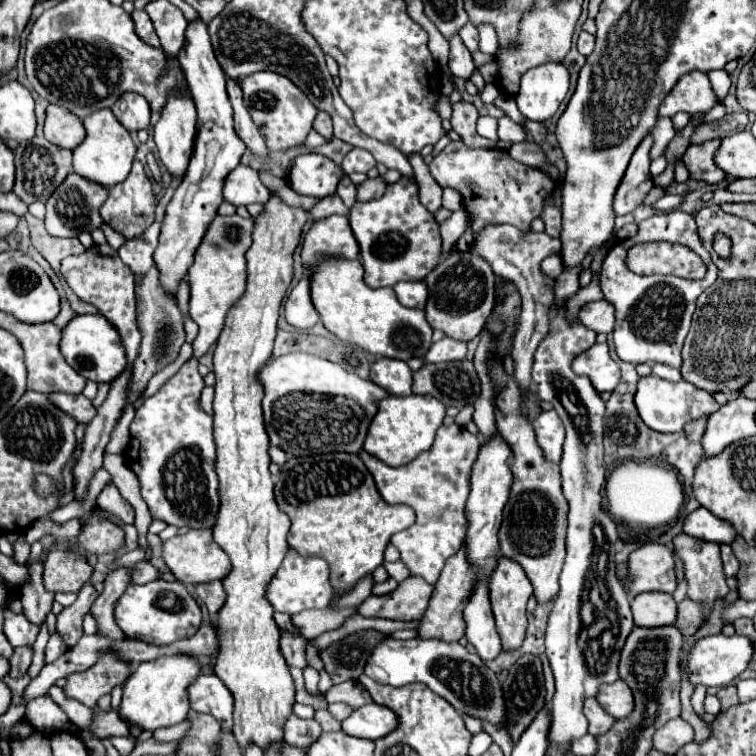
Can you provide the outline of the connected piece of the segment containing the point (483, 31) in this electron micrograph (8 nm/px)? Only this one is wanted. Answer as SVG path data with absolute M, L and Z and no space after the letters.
M490 24L478 26L480 30L480 52L494 56L498 52L498 40L496 40L496 32Z

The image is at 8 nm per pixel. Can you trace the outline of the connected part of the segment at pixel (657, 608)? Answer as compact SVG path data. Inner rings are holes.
M644 592L632 600L634 626L658 628L676 622L676 602L672 594Z

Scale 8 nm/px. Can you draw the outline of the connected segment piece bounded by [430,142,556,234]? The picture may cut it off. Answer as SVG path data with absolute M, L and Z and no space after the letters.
M450 142L432 162L430 174L442 188L454 188L462 194L466 210L476 218L474 234L486 224L514 224L520 230L530 230L530 222L540 216L544 198L556 188L556 182L530 166L524 166L506 150L472 150L462 142Z

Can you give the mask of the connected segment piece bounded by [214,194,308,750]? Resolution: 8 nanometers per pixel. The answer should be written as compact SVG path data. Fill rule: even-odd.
M276 194L270 196L266 210L254 220L254 242L246 252L248 260L248 286L244 296L232 306L226 316L224 330L216 342L214 350L214 374L216 374L216 396L214 396L214 440L216 440L216 474L218 474L218 496L220 510L214 524L214 540L222 546L222 550L230 558L230 572L222 578L226 602L214 618L218 624L218 654L216 654L216 676L226 684L226 688L234 696L234 738L238 746L244 750L248 744L256 744L266 750L266 744L274 740L284 742L282 724L286 724L286 716L292 714L296 704L296 688L286 666L286 660L280 650L280 628L274 622L274 608L266 602L264 590L274 576L276 568L282 564L288 542L286 534L290 528L288 516L278 508L274 500L274 484L270 476L270 456L268 456L268 436L264 430L262 416L262 396L264 386L258 380L260 370L272 358L272 344L276 338L276 322L282 298L292 282L292 252L300 242L302 226L308 218L304 208L292 208L284 204Z

